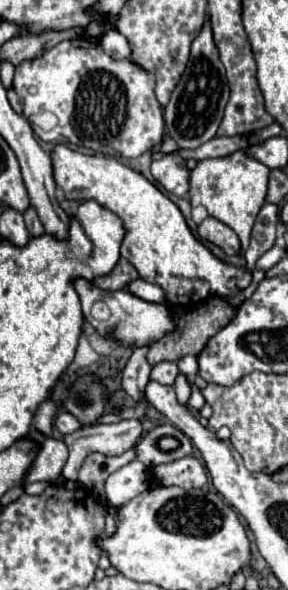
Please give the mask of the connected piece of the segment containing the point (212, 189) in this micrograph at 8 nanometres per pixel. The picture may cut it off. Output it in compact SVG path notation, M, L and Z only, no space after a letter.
M236 156L234 172L232 172L232 158L204 160L190 172L190 202L192 206L204 206L212 218L218 218L220 222L230 226L242 242L242 252L246 252L252 224L266 198L268 174L270 168L252 156Z

